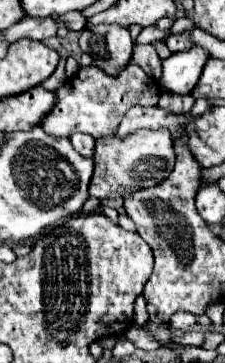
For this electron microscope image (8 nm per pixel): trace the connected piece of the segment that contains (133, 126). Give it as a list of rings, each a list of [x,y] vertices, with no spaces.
[[[134,106],[120,122],[118,126],[118,138],[126,138],[128,134],[140,130],[140,128],[168,128],[172,132],[172,138],[178,136],[180,128],[184,126],[184,116],[172,116],[170,112],[164,112],[162,108],[146,108],[146,106]]]

